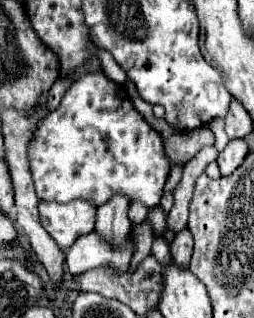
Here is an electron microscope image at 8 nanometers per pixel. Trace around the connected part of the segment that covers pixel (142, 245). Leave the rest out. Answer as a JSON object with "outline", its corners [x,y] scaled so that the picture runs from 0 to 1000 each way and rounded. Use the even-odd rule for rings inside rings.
{"outline":[[[575,692],[543,711],[528,711],[520,748],[528,748],[528,767],[535,767],[535,792],[528,792],[520,824],[512,824],[512,855],[528,855],[575,805],[591,805],[591,780],[598,780],[598,761],[606,761],[606,723],[598,723],[591,698]]]}

